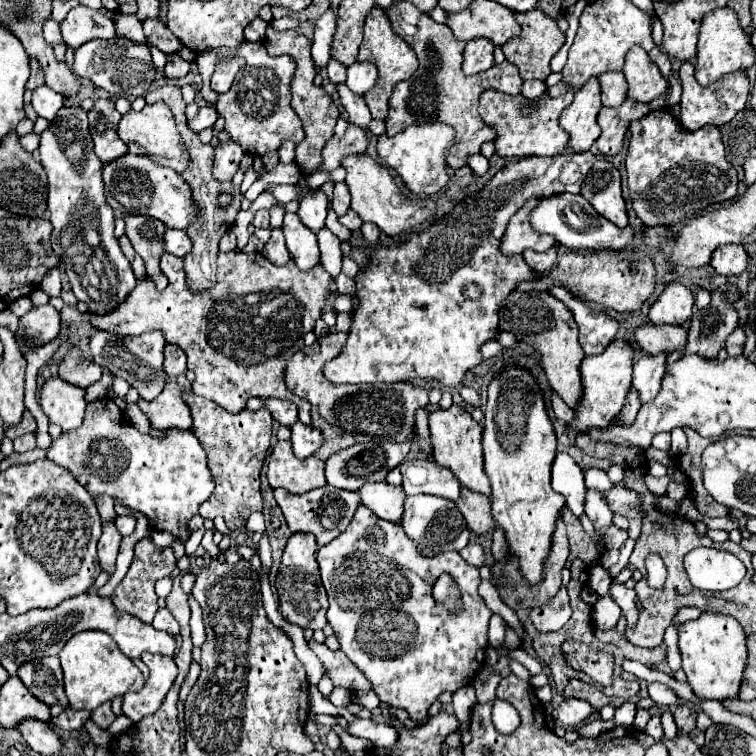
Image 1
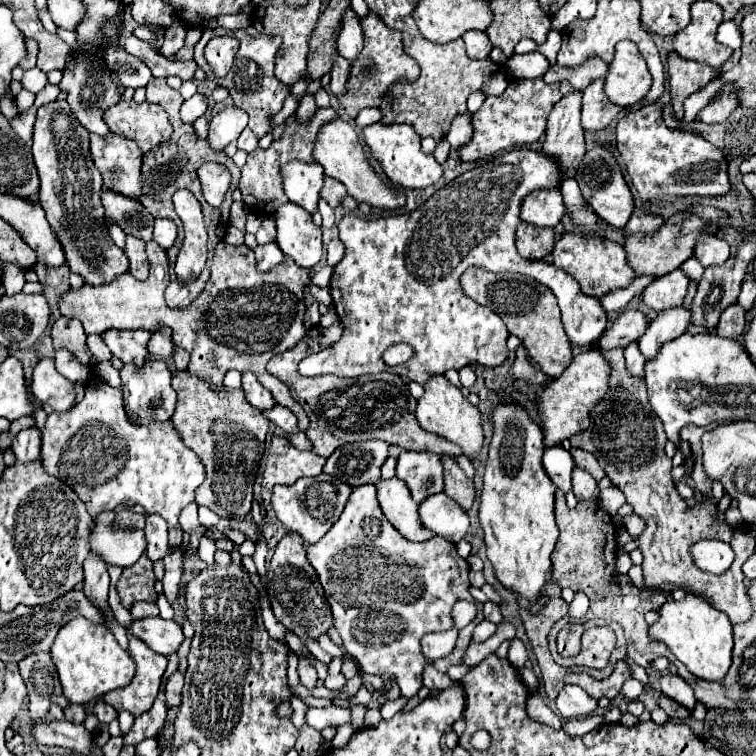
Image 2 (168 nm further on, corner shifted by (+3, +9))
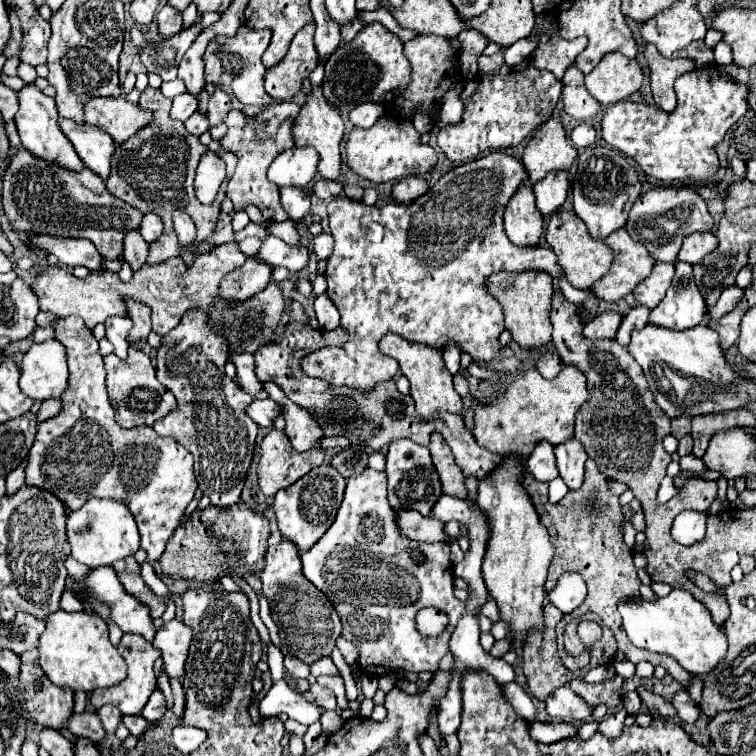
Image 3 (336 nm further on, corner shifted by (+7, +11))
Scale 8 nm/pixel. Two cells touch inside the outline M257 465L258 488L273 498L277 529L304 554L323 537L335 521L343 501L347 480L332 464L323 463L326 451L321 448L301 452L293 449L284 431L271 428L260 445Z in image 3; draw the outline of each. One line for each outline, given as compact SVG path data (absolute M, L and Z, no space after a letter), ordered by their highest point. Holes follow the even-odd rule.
M275 428L270 429L259 448L260 460L257 465L257 485L263 495L271 497L283 489L291 488L295 481L307 476L312 469L320 468L326 455L326 451L321 448L309 449L307 452L293 449L288 437L286 437L286 433Z
M323 463L320 468L312 469L307 476L295 481L291 488L283 489L272 497L277 529L284 540L299 549L299 553L304 554L315 545L335 521L344 498L346 483L346 478L332 464Z

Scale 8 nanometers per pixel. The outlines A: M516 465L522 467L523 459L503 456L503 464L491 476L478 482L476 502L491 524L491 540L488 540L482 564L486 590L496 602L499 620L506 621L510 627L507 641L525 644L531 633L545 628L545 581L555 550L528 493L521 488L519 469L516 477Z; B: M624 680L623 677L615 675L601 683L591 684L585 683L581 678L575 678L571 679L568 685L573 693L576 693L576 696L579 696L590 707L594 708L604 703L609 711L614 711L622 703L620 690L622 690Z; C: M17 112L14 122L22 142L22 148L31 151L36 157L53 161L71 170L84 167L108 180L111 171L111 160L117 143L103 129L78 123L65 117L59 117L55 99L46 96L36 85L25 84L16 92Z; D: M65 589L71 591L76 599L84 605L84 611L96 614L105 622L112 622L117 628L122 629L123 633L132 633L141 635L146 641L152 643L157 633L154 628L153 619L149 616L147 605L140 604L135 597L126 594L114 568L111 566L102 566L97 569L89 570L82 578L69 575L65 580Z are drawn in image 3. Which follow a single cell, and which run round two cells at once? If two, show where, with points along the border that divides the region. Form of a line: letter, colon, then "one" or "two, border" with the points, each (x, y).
A: one
B: one
C: two, border (58, 115), (59, 130), (69, 141), (85, 166)
D: one

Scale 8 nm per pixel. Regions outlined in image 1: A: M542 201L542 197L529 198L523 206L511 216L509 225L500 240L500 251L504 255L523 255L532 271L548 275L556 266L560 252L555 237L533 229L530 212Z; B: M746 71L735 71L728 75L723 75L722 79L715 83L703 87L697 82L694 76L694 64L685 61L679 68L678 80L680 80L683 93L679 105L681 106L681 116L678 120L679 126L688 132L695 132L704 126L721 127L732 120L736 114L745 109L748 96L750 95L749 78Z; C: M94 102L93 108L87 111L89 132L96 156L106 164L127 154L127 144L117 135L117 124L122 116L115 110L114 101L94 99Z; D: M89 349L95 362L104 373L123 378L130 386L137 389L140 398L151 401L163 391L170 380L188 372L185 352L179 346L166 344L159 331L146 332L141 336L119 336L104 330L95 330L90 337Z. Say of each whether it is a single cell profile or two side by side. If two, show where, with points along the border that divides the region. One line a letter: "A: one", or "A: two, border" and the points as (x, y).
A: two, border (556, 246), (553, 245), (545, 251), (535, 251), (527, 248), (522, 254)
B: one
C: one
D: two, border (166, 344), (162, 349), (162, 369), (170, 378)

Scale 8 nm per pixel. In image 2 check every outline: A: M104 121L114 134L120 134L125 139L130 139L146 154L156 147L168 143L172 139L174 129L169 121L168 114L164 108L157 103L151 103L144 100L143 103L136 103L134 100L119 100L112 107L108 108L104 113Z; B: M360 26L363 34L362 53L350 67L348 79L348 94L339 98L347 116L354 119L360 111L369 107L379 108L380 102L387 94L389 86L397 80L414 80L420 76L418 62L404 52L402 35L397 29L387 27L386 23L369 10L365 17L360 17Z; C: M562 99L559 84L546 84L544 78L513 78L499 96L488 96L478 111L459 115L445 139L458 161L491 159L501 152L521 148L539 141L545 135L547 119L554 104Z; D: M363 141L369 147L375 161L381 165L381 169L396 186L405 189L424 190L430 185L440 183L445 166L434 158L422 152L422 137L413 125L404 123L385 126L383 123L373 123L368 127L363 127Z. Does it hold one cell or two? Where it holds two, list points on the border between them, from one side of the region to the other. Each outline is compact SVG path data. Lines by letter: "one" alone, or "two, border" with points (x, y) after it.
A: one
B: one
C: two, border (472, 114), (470, 116), (470, 124), (472, 126), (471, 140), (454, 153)
D: one

